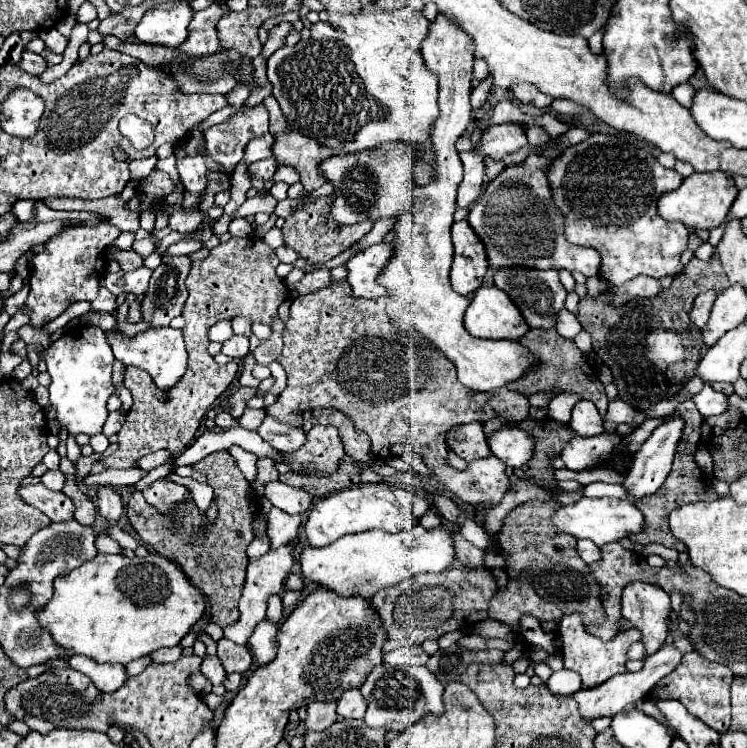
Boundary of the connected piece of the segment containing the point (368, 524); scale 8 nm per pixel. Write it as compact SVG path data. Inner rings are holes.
M365 483L359 487L351 487L345 491L337 491L327 499L315 503L309 511L309 519L305 525L305 533L311 547L323 547L337 541L341 535L361 533L369 529L381 529L387 533L403 531L409 525L412 514L411 499L413 491L404 490L389 483Z

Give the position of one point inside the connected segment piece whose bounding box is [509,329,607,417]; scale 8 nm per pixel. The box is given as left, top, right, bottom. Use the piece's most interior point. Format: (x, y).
(559, 367)

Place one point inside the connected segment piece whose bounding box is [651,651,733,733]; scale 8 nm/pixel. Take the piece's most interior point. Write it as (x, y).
(702, 686)

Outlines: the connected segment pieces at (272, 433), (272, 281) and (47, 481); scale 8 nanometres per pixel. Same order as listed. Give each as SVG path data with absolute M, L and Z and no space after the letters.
M267 417L263 425L257 431L273 449L281 453L293 453L305 443L305 431L303 429L293 429L291 425L279 423L273 417Z
M231 237L227 243L221 243L215 249L211 249L209 257L199 261L199 265L193 263L191 273L187 277L189 299L183 307L183 317L187 321L187 325L183 327L183 335L189 353L189 369L183 375L183 379L169 391L169 397L159 399L159 389L151 381L149 373L135 367L127 367L125 387L133 395L133 407L125 415L125 423L117 433L119 449L123 451L115 451L113 459L111 455L101 456L96 462L104 463L109 468L123 469L133 467L139 457L160 449L165 449L173 455L183 453L183 449L193 441L203 415L209 411L213 401L227 391L227 387L233 383L239 371L239 365L217 365L213 361L213 357L207 351L209 327L217 321L233 319L237 315L249 317L255 323L271 325L277 319L277 307L289 297L289 289L275 273L277 265L279 259L275 251L269 245L265 245L263 239L257 237Z
M47 471L43 477L41 477L41 483L53 491L61 491L63 489L63 483L65 483L65 477L61 471Z

